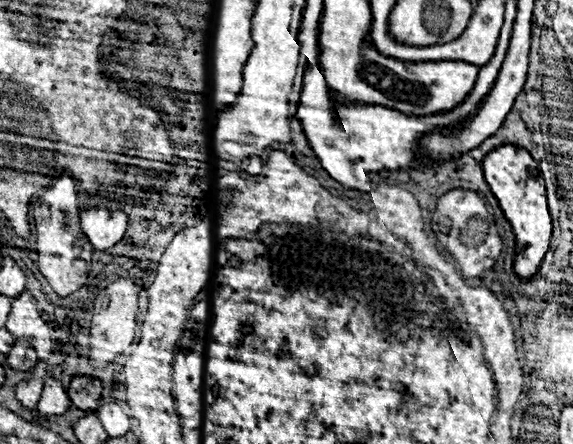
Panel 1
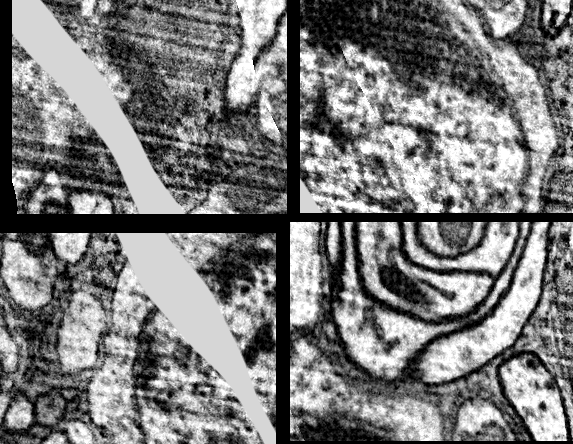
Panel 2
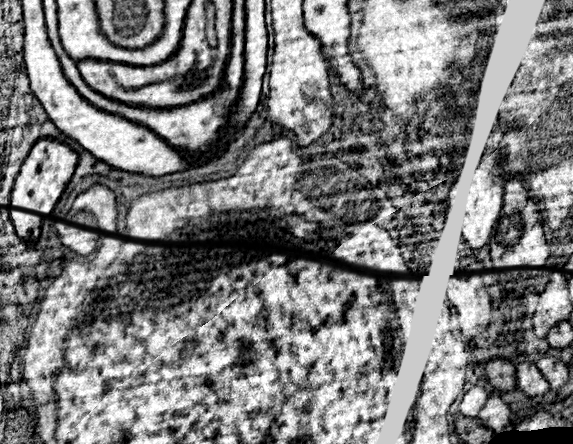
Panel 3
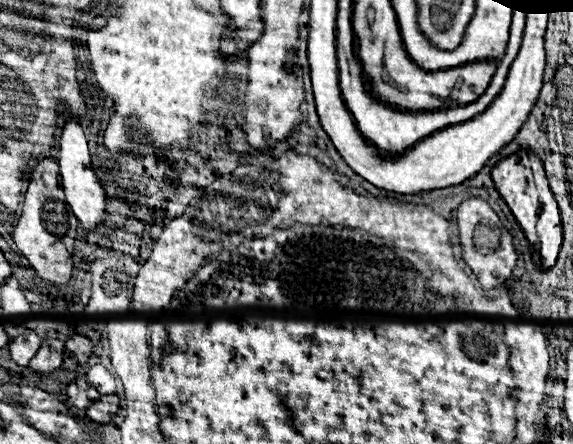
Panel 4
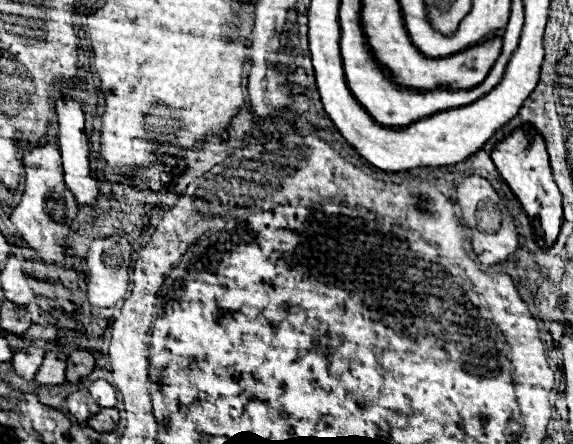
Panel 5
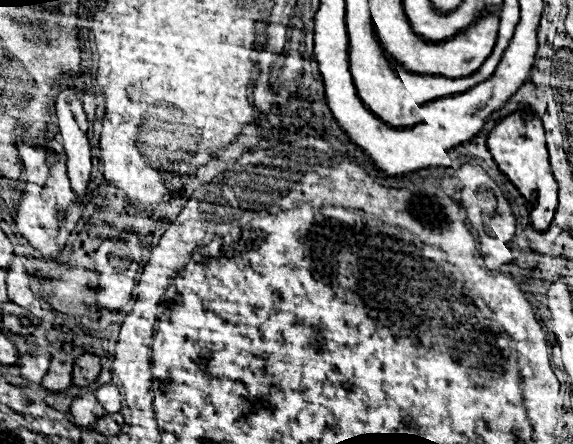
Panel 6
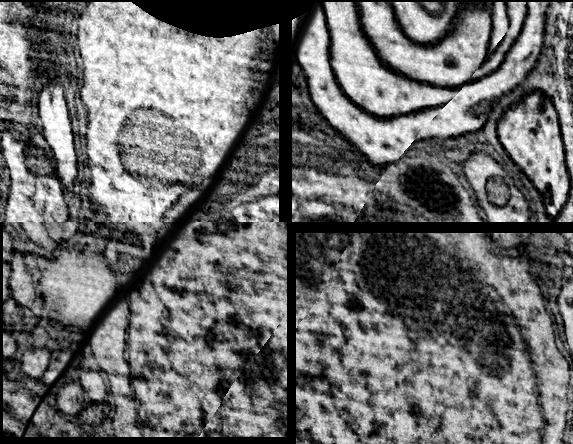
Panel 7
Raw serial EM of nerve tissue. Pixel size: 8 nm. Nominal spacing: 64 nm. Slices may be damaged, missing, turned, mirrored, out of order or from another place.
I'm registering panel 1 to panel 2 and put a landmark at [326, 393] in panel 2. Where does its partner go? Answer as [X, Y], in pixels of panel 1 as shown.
[311, 200]

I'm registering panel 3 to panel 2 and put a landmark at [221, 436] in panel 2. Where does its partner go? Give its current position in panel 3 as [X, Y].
[324, 405]

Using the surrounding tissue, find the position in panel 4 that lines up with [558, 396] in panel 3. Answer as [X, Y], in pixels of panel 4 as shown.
[18, 377]

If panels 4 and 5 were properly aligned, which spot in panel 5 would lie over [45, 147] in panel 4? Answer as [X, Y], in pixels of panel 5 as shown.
[45, 138]

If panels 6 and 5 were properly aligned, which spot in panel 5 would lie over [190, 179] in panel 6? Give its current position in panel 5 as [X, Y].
[186, 171]

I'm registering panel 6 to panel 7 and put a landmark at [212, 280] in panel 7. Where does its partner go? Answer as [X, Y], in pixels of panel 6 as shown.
[239, 294]

